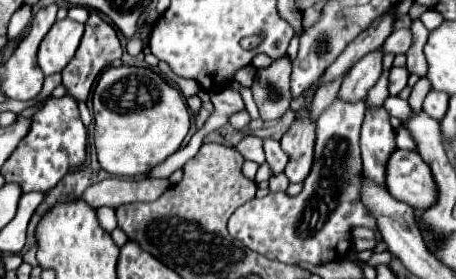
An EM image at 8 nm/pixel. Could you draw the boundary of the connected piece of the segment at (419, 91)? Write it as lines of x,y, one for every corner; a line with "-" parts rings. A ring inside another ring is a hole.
419,78
419,82
413,86
413,92
409,96
409,102
411,102
411,108
413,110
421,110
421,104
425,100
425,94
431,90
431,82
427,78

